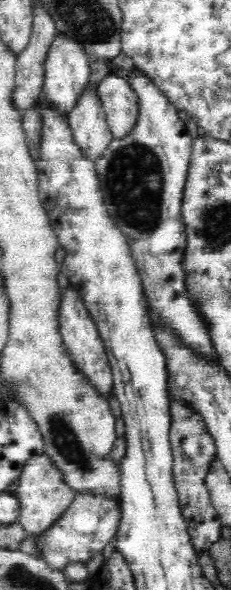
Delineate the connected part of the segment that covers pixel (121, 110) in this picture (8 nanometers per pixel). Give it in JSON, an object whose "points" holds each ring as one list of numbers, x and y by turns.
{"points":[[114,73,94,88,105,110,107,125,114,139,130,134,139,116,138,95,128,82]]}

